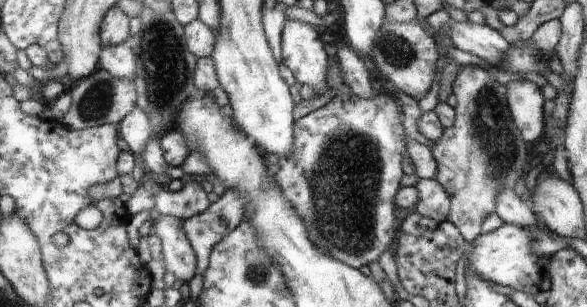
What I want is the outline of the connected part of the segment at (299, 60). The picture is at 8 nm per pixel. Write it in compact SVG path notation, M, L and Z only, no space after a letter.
M288 18L281 35L281 62L292 71L297 82L315 89L320 96L328 90L329 53L320 28Z

